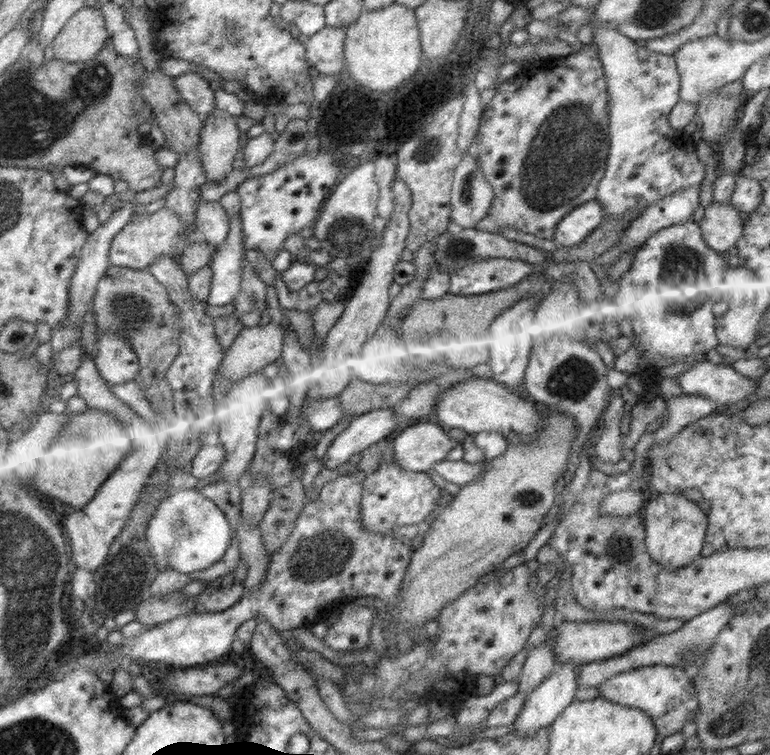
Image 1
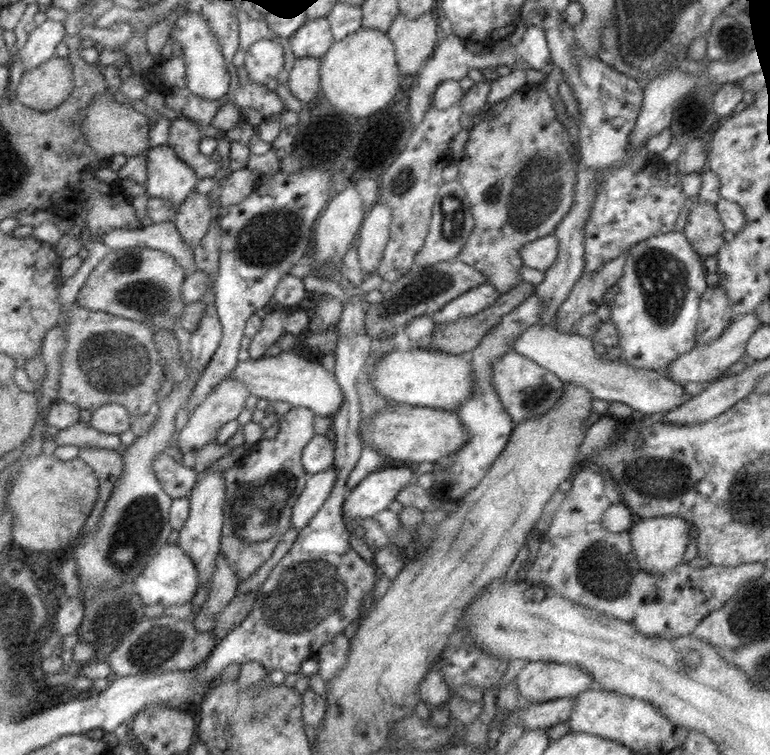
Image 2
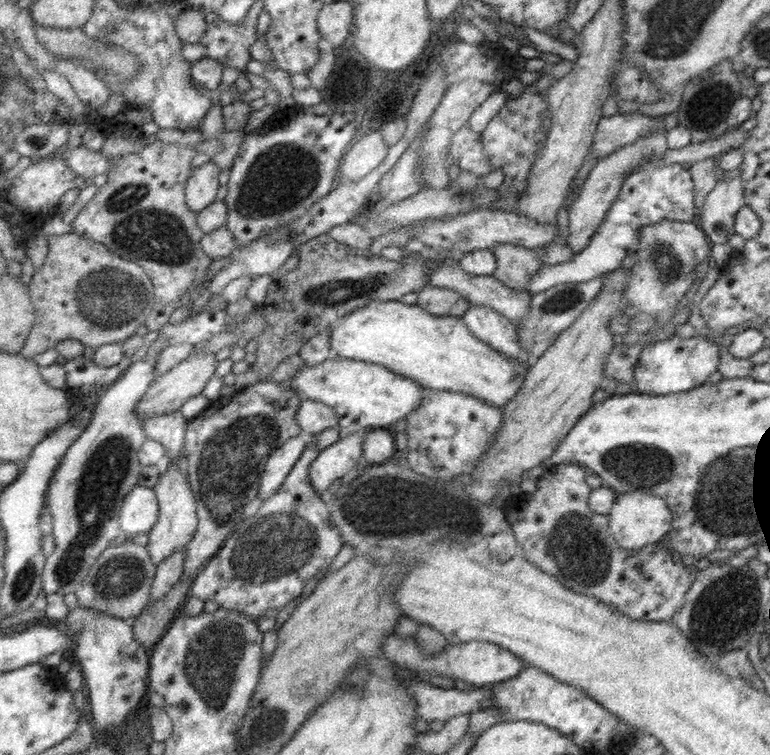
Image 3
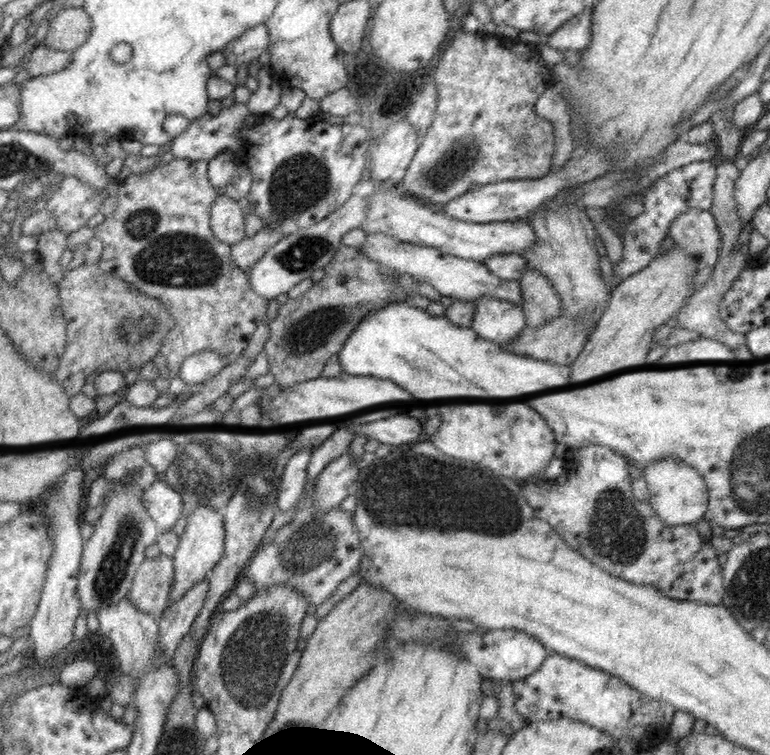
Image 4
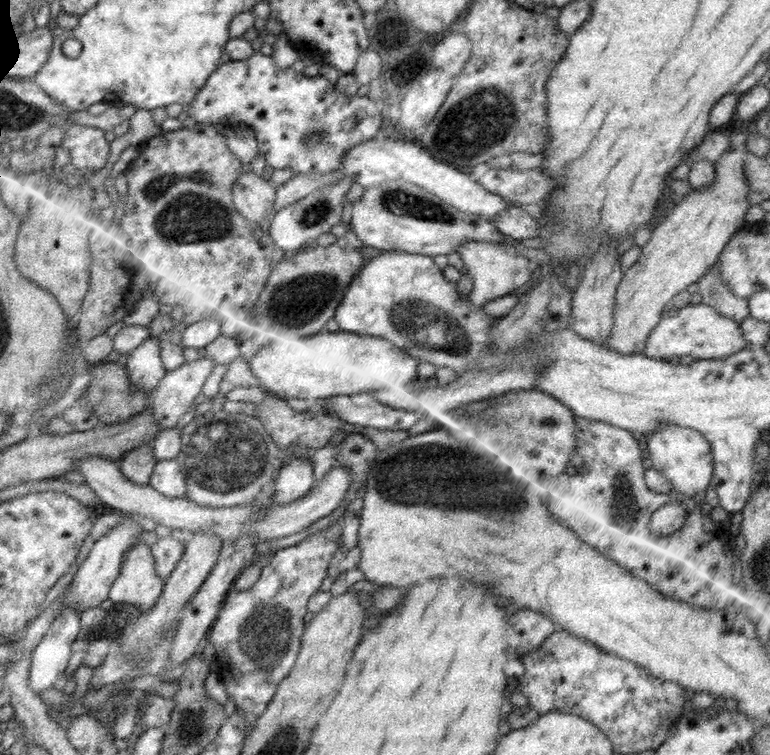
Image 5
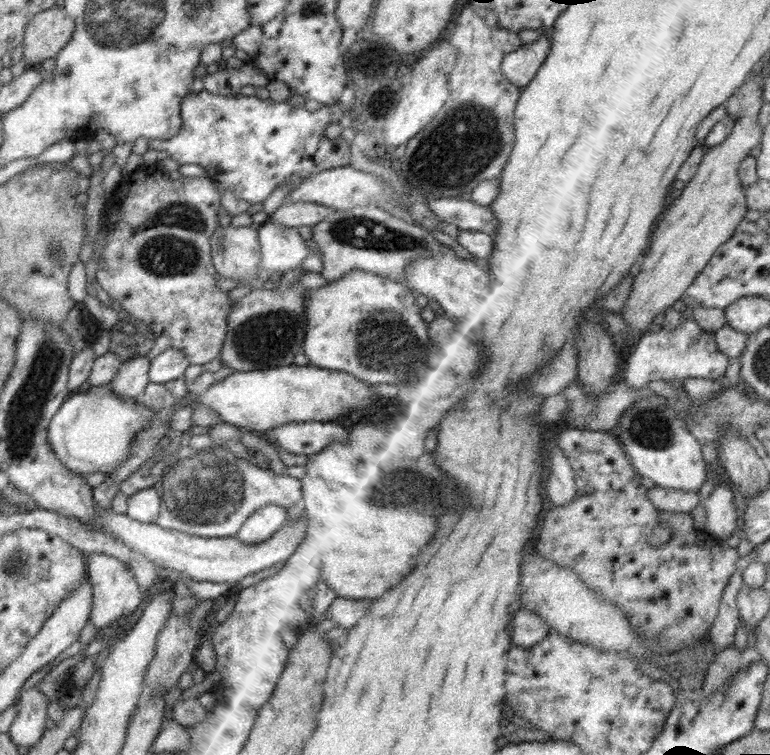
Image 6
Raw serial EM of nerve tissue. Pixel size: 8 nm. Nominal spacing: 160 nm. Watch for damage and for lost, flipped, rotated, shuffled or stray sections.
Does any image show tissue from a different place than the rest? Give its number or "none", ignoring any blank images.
none

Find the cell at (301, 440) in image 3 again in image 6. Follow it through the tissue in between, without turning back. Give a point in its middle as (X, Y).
(266, 521)

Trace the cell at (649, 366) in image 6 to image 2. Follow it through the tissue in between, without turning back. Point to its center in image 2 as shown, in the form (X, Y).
(705, 362)

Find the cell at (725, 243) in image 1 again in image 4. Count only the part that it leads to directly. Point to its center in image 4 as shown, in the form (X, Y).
(751, 191)

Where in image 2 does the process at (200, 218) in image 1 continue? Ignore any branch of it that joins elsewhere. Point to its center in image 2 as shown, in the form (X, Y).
(164, 236)

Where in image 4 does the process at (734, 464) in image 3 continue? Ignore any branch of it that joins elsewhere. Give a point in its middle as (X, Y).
(764, 447)

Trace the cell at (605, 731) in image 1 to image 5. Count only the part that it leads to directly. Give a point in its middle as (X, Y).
(558, 753)

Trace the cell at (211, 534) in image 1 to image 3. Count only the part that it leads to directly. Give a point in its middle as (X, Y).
(140, 510)

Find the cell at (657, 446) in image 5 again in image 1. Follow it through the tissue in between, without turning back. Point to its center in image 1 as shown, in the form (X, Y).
(676, 530)

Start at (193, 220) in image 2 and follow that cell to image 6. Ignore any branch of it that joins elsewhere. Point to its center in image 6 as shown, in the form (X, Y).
(235, 251)

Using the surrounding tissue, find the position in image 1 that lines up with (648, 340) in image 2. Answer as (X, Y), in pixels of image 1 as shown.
(675, 317)

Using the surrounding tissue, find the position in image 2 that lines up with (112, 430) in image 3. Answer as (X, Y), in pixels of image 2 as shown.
(129, 495)

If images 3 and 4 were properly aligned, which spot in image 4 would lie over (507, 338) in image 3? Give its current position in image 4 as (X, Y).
(535, 349)

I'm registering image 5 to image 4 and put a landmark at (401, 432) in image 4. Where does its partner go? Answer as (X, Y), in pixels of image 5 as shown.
(422, 423)

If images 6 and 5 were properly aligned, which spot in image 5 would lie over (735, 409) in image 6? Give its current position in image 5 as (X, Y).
(744, 395)

